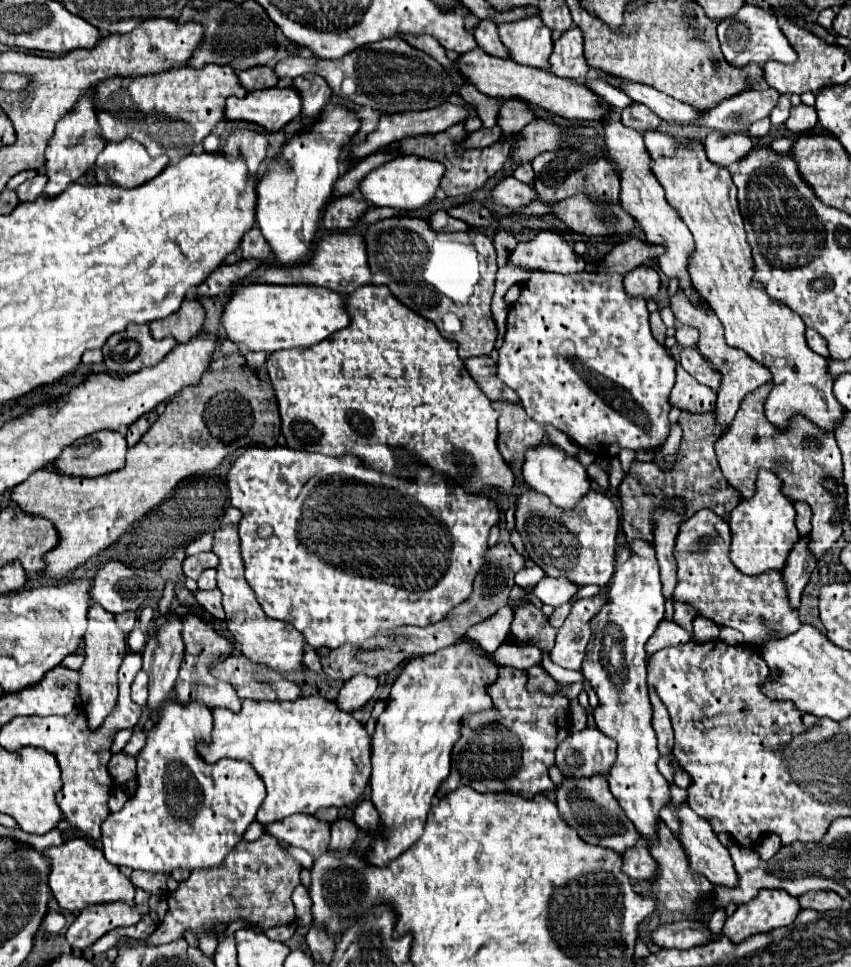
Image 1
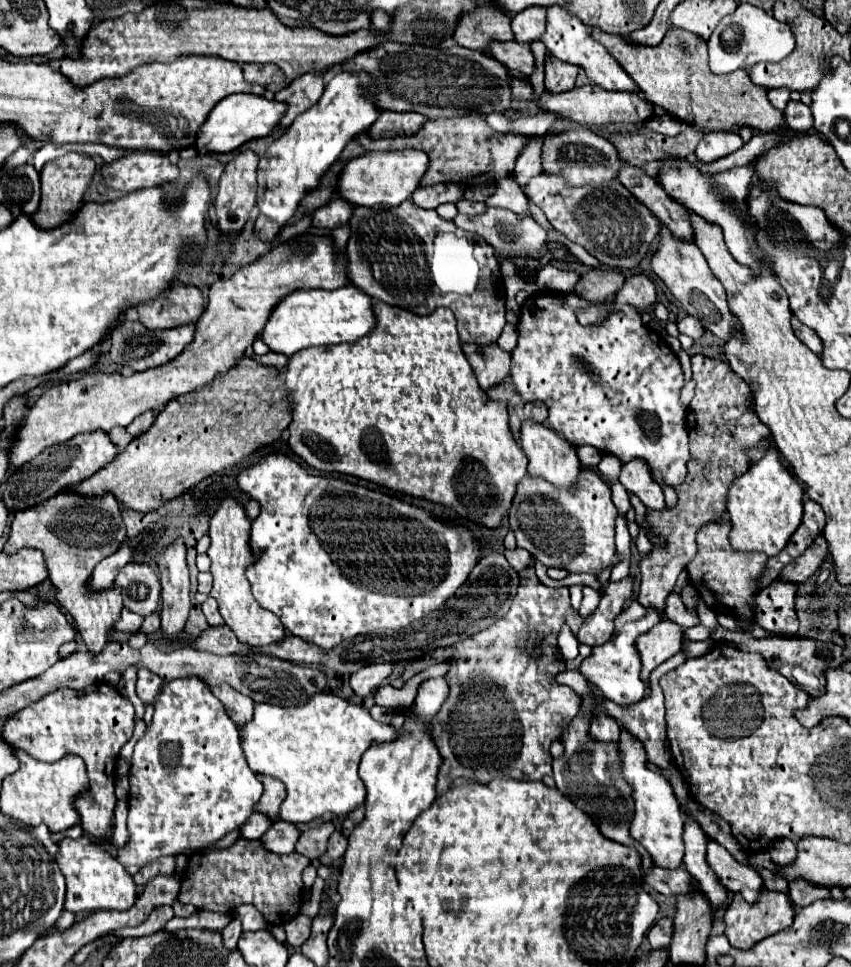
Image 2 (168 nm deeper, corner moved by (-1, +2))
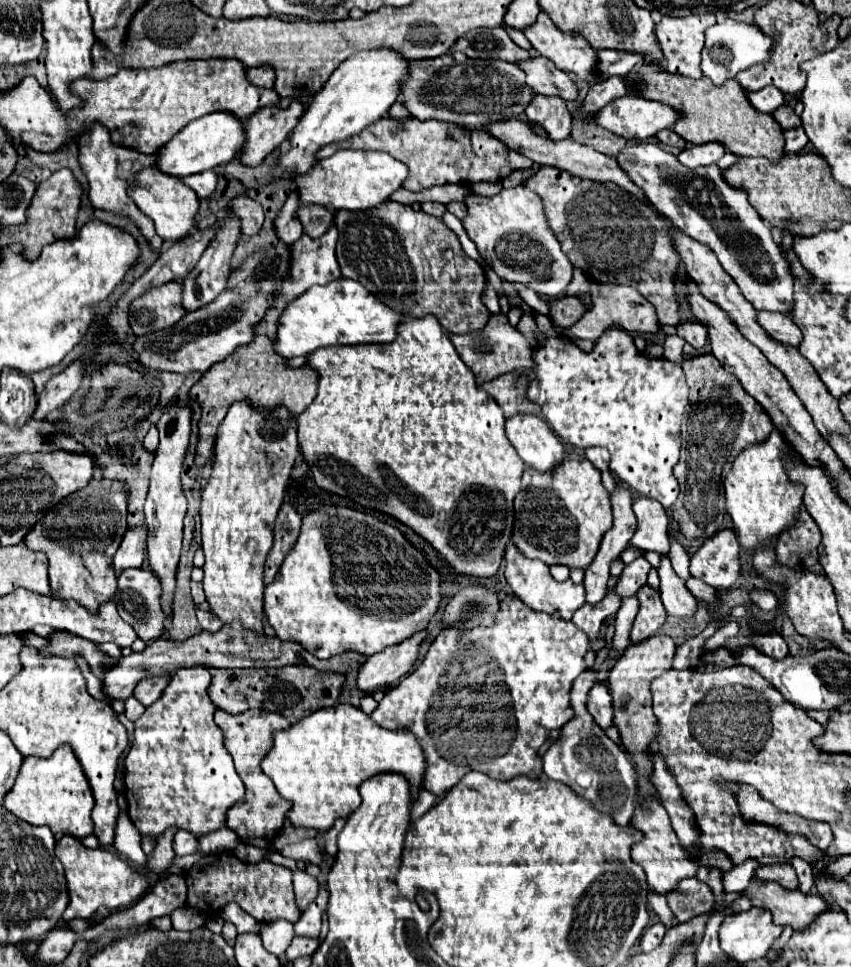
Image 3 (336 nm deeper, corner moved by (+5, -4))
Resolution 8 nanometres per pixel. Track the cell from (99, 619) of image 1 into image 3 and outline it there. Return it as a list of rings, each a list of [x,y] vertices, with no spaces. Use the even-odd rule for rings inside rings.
[[[93,477],[85,489],[79,489],[79,491],[71,493],[69,497],[65,497],[63,501],[59,501],[59,505],[55,505],[55,507],[31,529],[31,533],[27,533],[27,537],[23,539],[23,545],[27,545],[27,547],[33,549],[33,551],[45,551],[45,553],[47,553],[47,557],[49,557],[49,581],[51,581],[51,595],[53,595],[53,597],[81,601],[83,607],[87,607],[87,609],[91,609],[91,613],[95,613],[95,609],[99,609],[99,605],[101,605],[103,601],[109,601],[109,599],[115,595],[115,591],[117,591],[117,575],[115,575],[115,569],[113,569],[113,555],[115,555],[115,551],[117,551],[117,547],[119,547],[119,541],[121,541],[121,537],[123,537],[125,531],[127,531],[127,485],[125,485],[123,481],[117,481],[117,479],[111,481],[111,479],[103,479],[103,477]]]

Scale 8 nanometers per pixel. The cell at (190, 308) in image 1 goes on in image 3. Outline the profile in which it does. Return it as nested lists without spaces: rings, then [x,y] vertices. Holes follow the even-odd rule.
[[[177,281],[149,289],[129,305],[129,325],[137,337],[169,329],[183,315],[181,285]]]

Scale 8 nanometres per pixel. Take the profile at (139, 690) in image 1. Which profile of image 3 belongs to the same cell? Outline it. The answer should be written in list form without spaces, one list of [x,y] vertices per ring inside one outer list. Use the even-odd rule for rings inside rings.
[[[151,677],[151,679],[143,679],[143,681],[135,687],[133,697],[135,697],[141,705],[149,707],[151,703],[155,703],[155,701],[163,695],[167,683],[169,683],[167,677]]]

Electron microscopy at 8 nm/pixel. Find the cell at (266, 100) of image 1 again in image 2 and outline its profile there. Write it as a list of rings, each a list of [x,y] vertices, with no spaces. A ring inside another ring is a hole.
[[[245,93],[229,95],[221,99],[221,103],[217,103],[217,107],[213,107],[213,111],[209,113],[205,127],[201,127],[199,131],[197,149],[199,153],[205,153],[205,151],[227,153],[241,147],[249,139],[273,135],[279,129],[281,117],[285,115],[287,107],[289,107],[287,103],[281,103],[277,99],[267,99],[263,95],[245,95]]]

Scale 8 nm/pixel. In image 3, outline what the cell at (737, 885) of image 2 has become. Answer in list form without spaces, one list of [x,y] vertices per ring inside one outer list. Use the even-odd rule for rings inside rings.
[[[751,879],[745,895],[753,907],[765,907],[773,913],[777,925],[789,925],[793,931],[803,931],[817,915],[829,911],[829,905],[819,895],[803,895],[801,891],[789,891],[781,885],[763,885],[763,881]]]

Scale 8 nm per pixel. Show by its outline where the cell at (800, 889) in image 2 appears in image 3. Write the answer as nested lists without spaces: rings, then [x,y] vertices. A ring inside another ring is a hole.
[[[771,863],[771,865],[761,865],[755,871],[755,879],[759,881],[775,881],[785,889],[797,889],[797,875],[795,869],[789,863]]]

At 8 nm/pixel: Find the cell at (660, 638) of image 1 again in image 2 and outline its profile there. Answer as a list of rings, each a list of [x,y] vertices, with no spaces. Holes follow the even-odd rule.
[[[663,619],[645,635],[641,635],[641,639],[637,639],[637,651],[643,661],[641,675],[645,683],[649,673],[657,665],[673,657],[677,651],[681,651],[681,641],[683,641],[683,629],[669,619]]]

